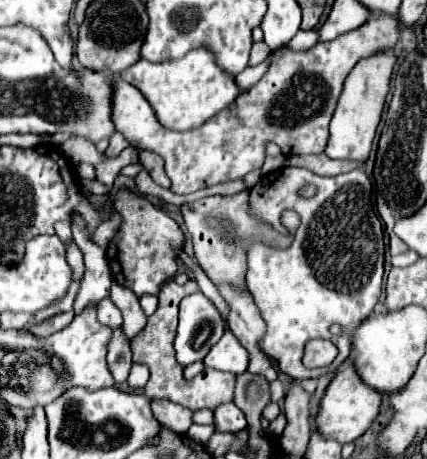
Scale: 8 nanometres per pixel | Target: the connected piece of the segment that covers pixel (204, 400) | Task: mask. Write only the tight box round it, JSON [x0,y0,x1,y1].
[131,279,235,411]

